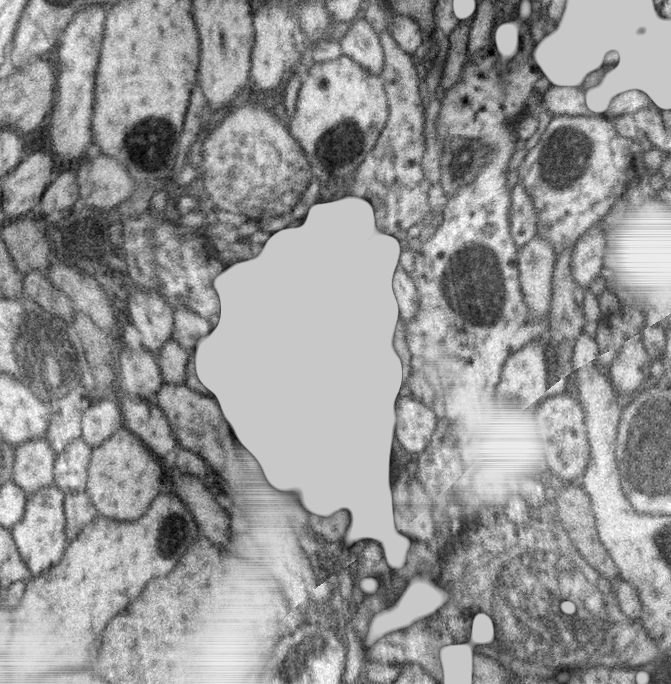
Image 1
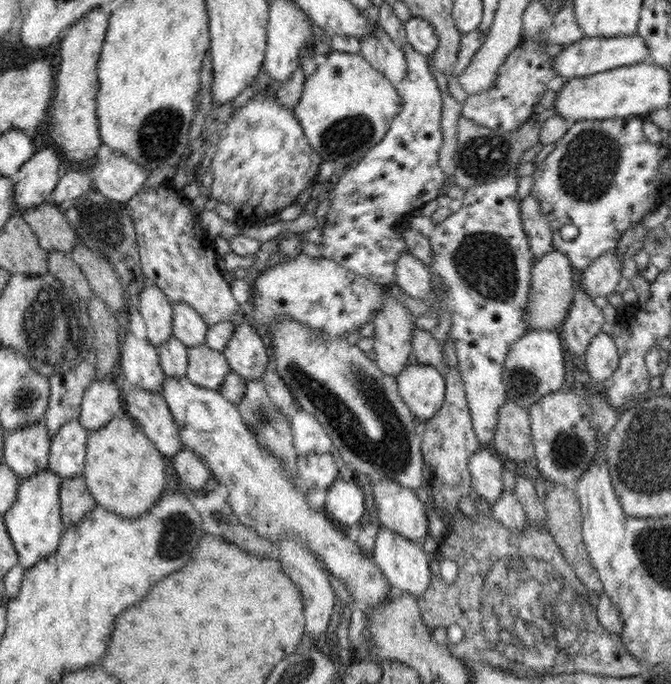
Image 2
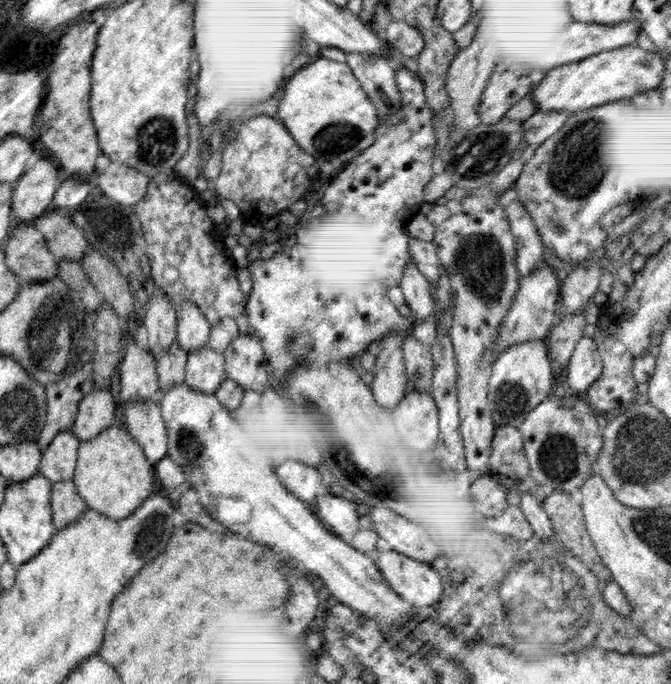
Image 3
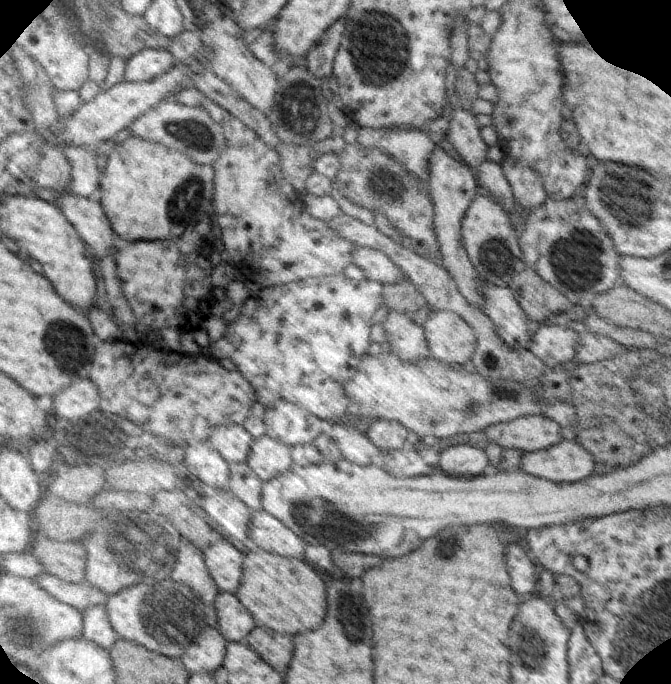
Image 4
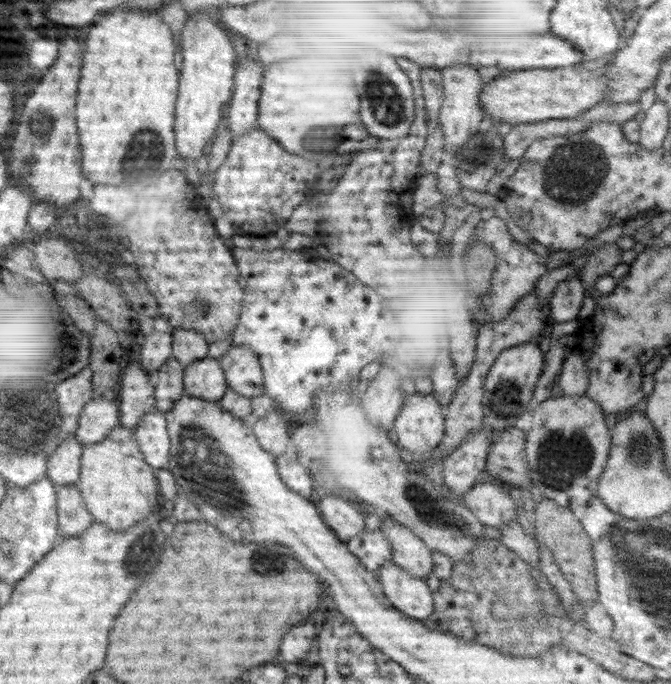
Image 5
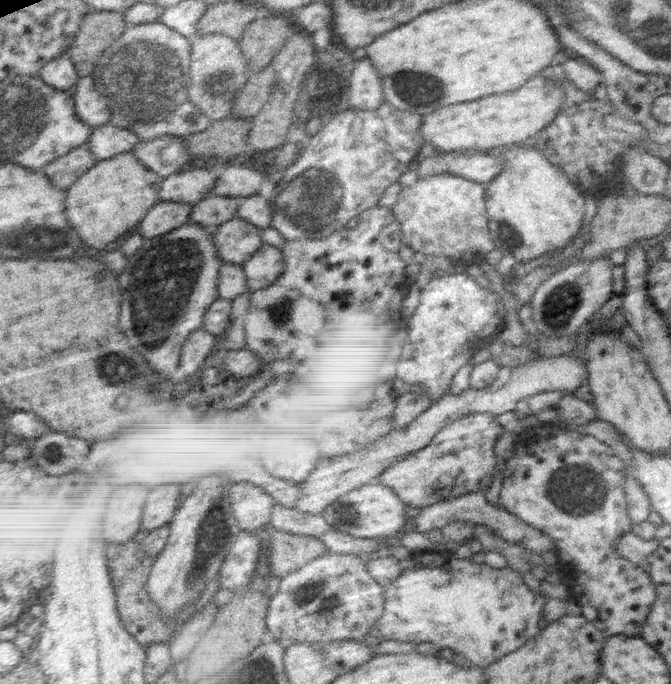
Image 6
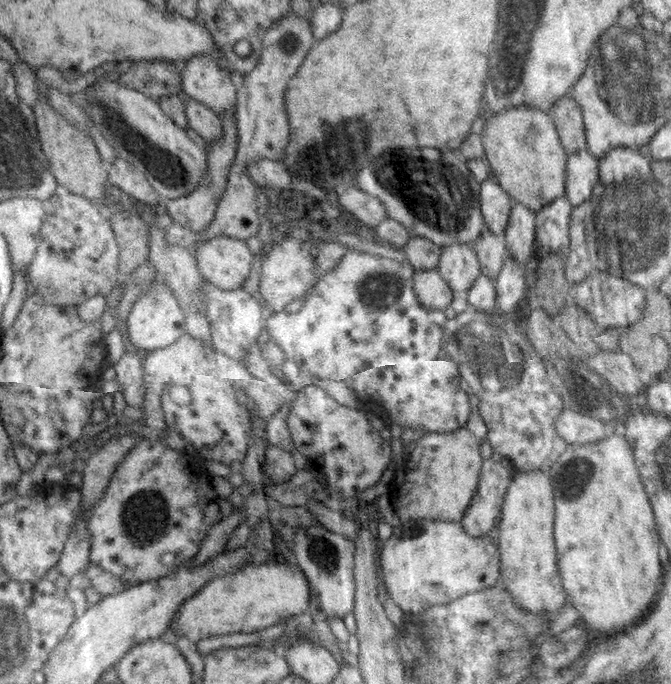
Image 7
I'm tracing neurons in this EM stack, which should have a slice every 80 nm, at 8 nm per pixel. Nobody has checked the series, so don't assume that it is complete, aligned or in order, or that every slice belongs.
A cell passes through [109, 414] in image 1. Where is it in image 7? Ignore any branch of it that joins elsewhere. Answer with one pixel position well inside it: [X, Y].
[552, 226]

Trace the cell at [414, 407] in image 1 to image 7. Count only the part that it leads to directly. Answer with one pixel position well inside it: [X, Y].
[221, 261]

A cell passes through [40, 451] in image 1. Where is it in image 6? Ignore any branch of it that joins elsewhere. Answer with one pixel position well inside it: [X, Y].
[88, 105]

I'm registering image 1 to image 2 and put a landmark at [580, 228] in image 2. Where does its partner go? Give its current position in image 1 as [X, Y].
[556, 220]

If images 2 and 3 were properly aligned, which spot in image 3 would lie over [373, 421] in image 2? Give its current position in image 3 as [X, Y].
[368, 448]

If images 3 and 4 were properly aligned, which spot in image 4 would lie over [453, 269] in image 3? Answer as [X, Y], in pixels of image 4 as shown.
[373, 212]

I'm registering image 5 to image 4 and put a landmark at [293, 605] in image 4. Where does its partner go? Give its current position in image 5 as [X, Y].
[117, 495]

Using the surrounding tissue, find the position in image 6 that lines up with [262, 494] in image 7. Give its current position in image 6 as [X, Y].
[517, 384]

